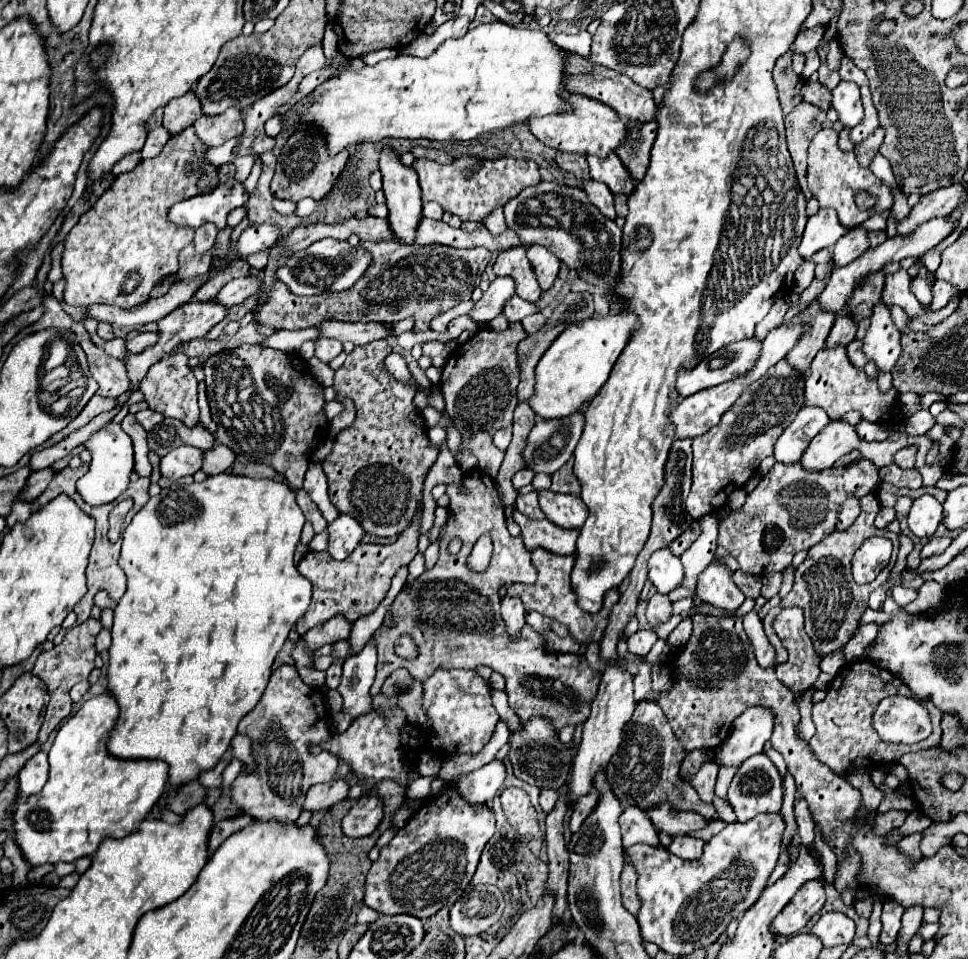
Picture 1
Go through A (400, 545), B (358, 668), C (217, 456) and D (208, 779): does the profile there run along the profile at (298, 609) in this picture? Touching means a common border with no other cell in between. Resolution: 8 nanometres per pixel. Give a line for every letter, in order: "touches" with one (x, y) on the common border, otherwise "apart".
A: touches (311, 591)
B: apart
C: touches (218, 473)
D: touches (209, 769)

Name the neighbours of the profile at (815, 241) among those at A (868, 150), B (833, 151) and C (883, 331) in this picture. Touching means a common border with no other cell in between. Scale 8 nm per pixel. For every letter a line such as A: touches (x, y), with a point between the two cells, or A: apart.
A: apart
B: touches (837, 216)
C: apart

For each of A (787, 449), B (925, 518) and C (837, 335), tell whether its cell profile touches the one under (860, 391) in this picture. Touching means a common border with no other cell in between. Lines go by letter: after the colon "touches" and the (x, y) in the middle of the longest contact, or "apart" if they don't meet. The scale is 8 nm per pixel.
A: touches (820, 408)
B: apart
C: touches (835, 347)

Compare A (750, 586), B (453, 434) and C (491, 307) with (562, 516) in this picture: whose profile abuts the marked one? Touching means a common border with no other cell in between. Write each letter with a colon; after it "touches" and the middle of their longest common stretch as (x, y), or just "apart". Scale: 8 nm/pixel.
A: apart
B: apart
C: apart

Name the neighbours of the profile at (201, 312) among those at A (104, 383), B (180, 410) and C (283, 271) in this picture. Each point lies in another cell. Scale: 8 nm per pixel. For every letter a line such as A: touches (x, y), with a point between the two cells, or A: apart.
A: touches (115, 357)
B: touches (156, 362)
C: apart

